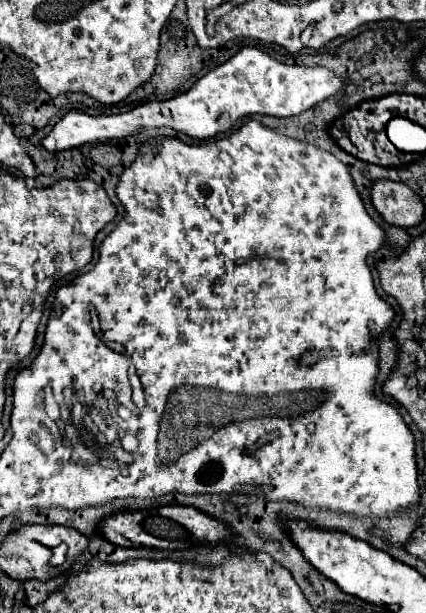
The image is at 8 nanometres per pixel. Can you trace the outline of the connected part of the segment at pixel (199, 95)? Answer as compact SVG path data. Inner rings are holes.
M241 48L231 60L199 78L191 90L175 98L139 104L129 112L115 116L87 116L73 110L53 126L53 130L41 140L41 146L49 152L57 152L77 148L81 144L123 140L139 134L143 128L173 128L175 132L183 132L193 140L207 140L215 134L227 132L243 116L297 116L299 112L313 108L321 100L327 100L327 96L339 92L339 86L343 86L343 80L327 68L287 66L257 48Z

